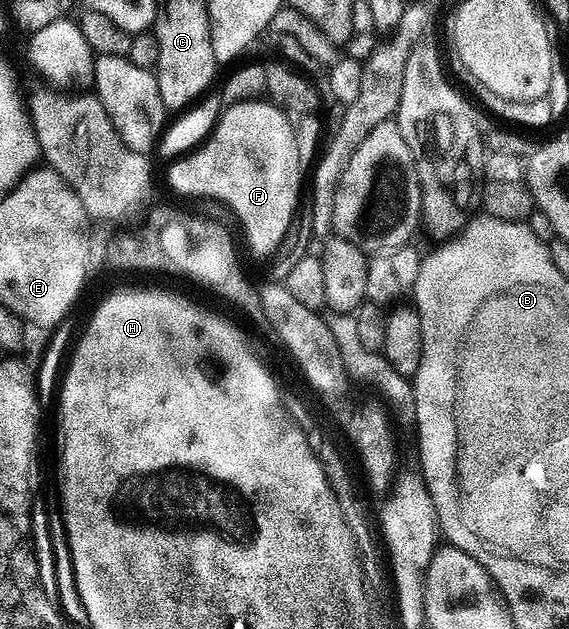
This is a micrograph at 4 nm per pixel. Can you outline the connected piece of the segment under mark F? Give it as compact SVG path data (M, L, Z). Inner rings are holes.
M258 98L256 100L248 100L247 102L239 102L238 104L228 105L217 117L217 123L213 126L213 131L205 137L203 143L194 148L192 152L174 159L169 164L170 168L170 189L177 191L181 196L210 196L213 200L222 200L235 215L241 219L241 224L245 227L245 236L249 239L249 244L261 256L269 256L281 244L281 239L289 232L289 223L293 220L293 211L297 208L297 199L301 196L301 176L303 170L299 166L299 146L295 146L295 130L291 130L291 122L287 122L287 118L274 106L268 99Z

